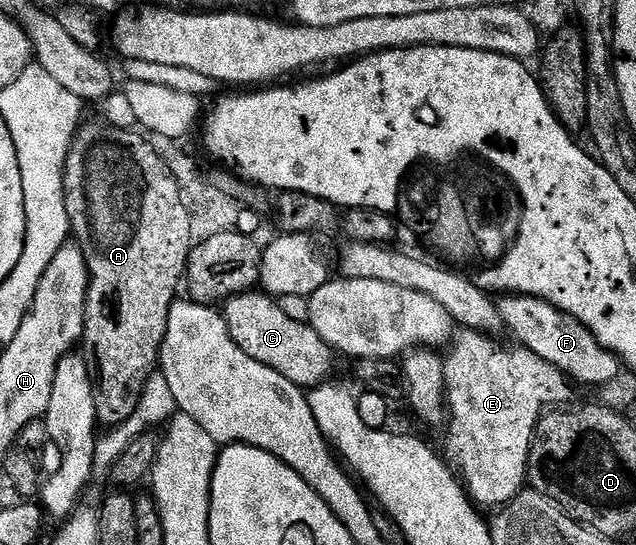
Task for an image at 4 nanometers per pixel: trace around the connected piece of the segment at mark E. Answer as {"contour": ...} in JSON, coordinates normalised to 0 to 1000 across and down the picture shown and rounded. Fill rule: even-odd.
{"contour":[[[726,607],[712,620],[708,650],[700,650],[697,661],[708,780],[698,839],[723,877],[733,910],[747,928],[769,938],[800,928],[821,903],[830,883],[840,789],[854,758],[895,738],[890,734],[899,712],[896,694],[868,666],[802,633],[788,633],[761,611]]]}

